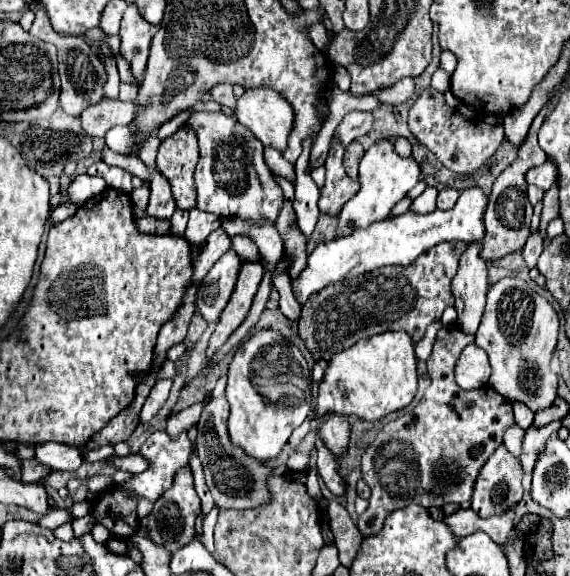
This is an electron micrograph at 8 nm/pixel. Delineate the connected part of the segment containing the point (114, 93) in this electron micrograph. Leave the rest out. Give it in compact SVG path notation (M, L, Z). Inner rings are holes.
M107 57L104 61L104 67L107 74L105 82L105 98L117 98L119 96L120 77L117 69L117 62L111 57Z

